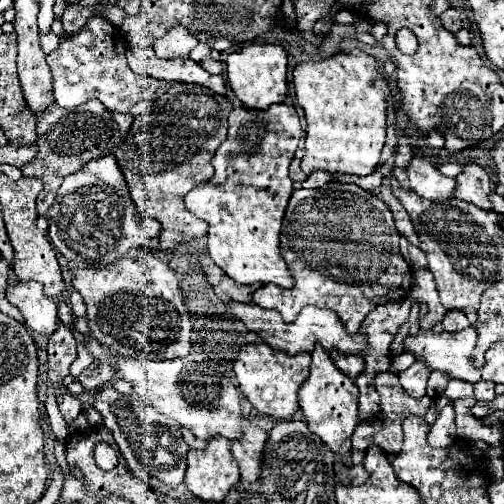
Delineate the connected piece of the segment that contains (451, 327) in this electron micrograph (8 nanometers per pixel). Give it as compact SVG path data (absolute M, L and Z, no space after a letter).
M447 311L447 315L443 317L445 331L461 331L465 327L469 327L469 319L463 311Z

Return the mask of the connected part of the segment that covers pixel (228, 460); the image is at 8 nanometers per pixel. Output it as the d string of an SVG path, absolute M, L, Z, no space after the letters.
M225 437L209 439L207 449L191 449L187 455L187 489L203 501L223 501L239 481L239 467L229 451Z

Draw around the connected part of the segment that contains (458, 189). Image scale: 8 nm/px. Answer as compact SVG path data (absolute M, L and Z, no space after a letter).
M467 163L463 171L455 177L455 197L469 201L481 209L491 209L489 193L491 193L491 179L487 171L477 163Z

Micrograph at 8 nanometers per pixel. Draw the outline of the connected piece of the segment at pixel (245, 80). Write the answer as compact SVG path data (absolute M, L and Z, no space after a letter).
M253 43L235 53L225 61L225 79L233 93L251 109L269 109L273 103L283 103L287 95L287 51L281 45Z

